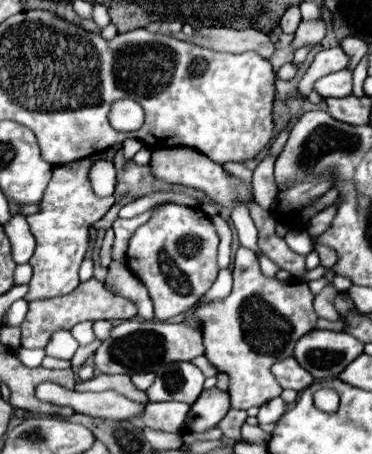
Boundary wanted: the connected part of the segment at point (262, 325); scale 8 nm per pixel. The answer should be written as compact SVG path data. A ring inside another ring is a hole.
M238 247L234 257L234 287L226 299L196 307L196 317L202 321L204 355L220 371L230 377L230 401L234 409L260 407L278 397L282 387L270 367L276 361L294 355L296 341L316 329L318 315L314 311L314 293L308 283L280 283L268 279L258 267L258 257L246 247Z

